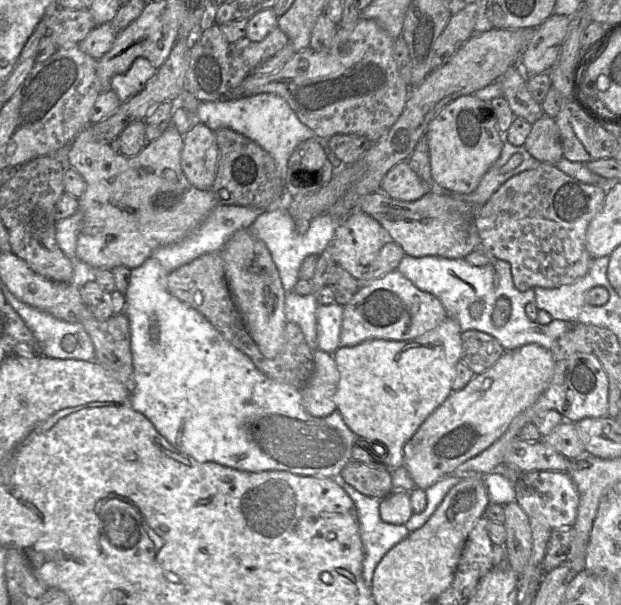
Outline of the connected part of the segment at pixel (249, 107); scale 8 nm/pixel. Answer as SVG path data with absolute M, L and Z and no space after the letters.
M261 93L236 100L200 101L196 117L197 121L204 123L213 131L228 127L258 143L274 159L284 184L288 162L296 147L308 139L321 140L312 129L299 120L286 100L271 93Z

